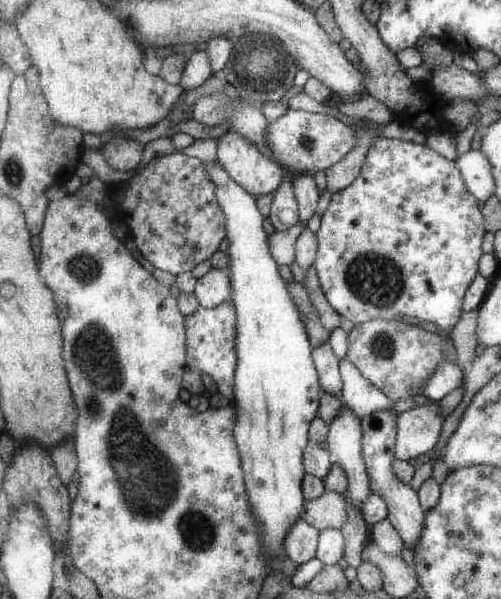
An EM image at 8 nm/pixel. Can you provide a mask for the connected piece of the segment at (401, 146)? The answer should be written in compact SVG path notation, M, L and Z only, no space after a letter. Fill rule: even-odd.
M387 137L377 138L369 149L368 158L359 177L348 186L347 189L332 194L327 210L321 215L320 227L315 236L317 237L317 250L315 262L312 266L317 271L319 284L327 302L335 309L337 314L353 322L363 324L373 319L385 318L385 308L397 308L399 316L419 318L421 322L435 324L443 338L450 338L451 330L457 321L463 316L464 298L469 286L479 276L479 262L483 256L481 252L481 240L485 236L483 226L483 212L479 210L479 202L473 198L473 194L465 186L463 175L460 173L456 161L447 160L441 154L437 154L429 145L420 145L402 139L390 139Z

